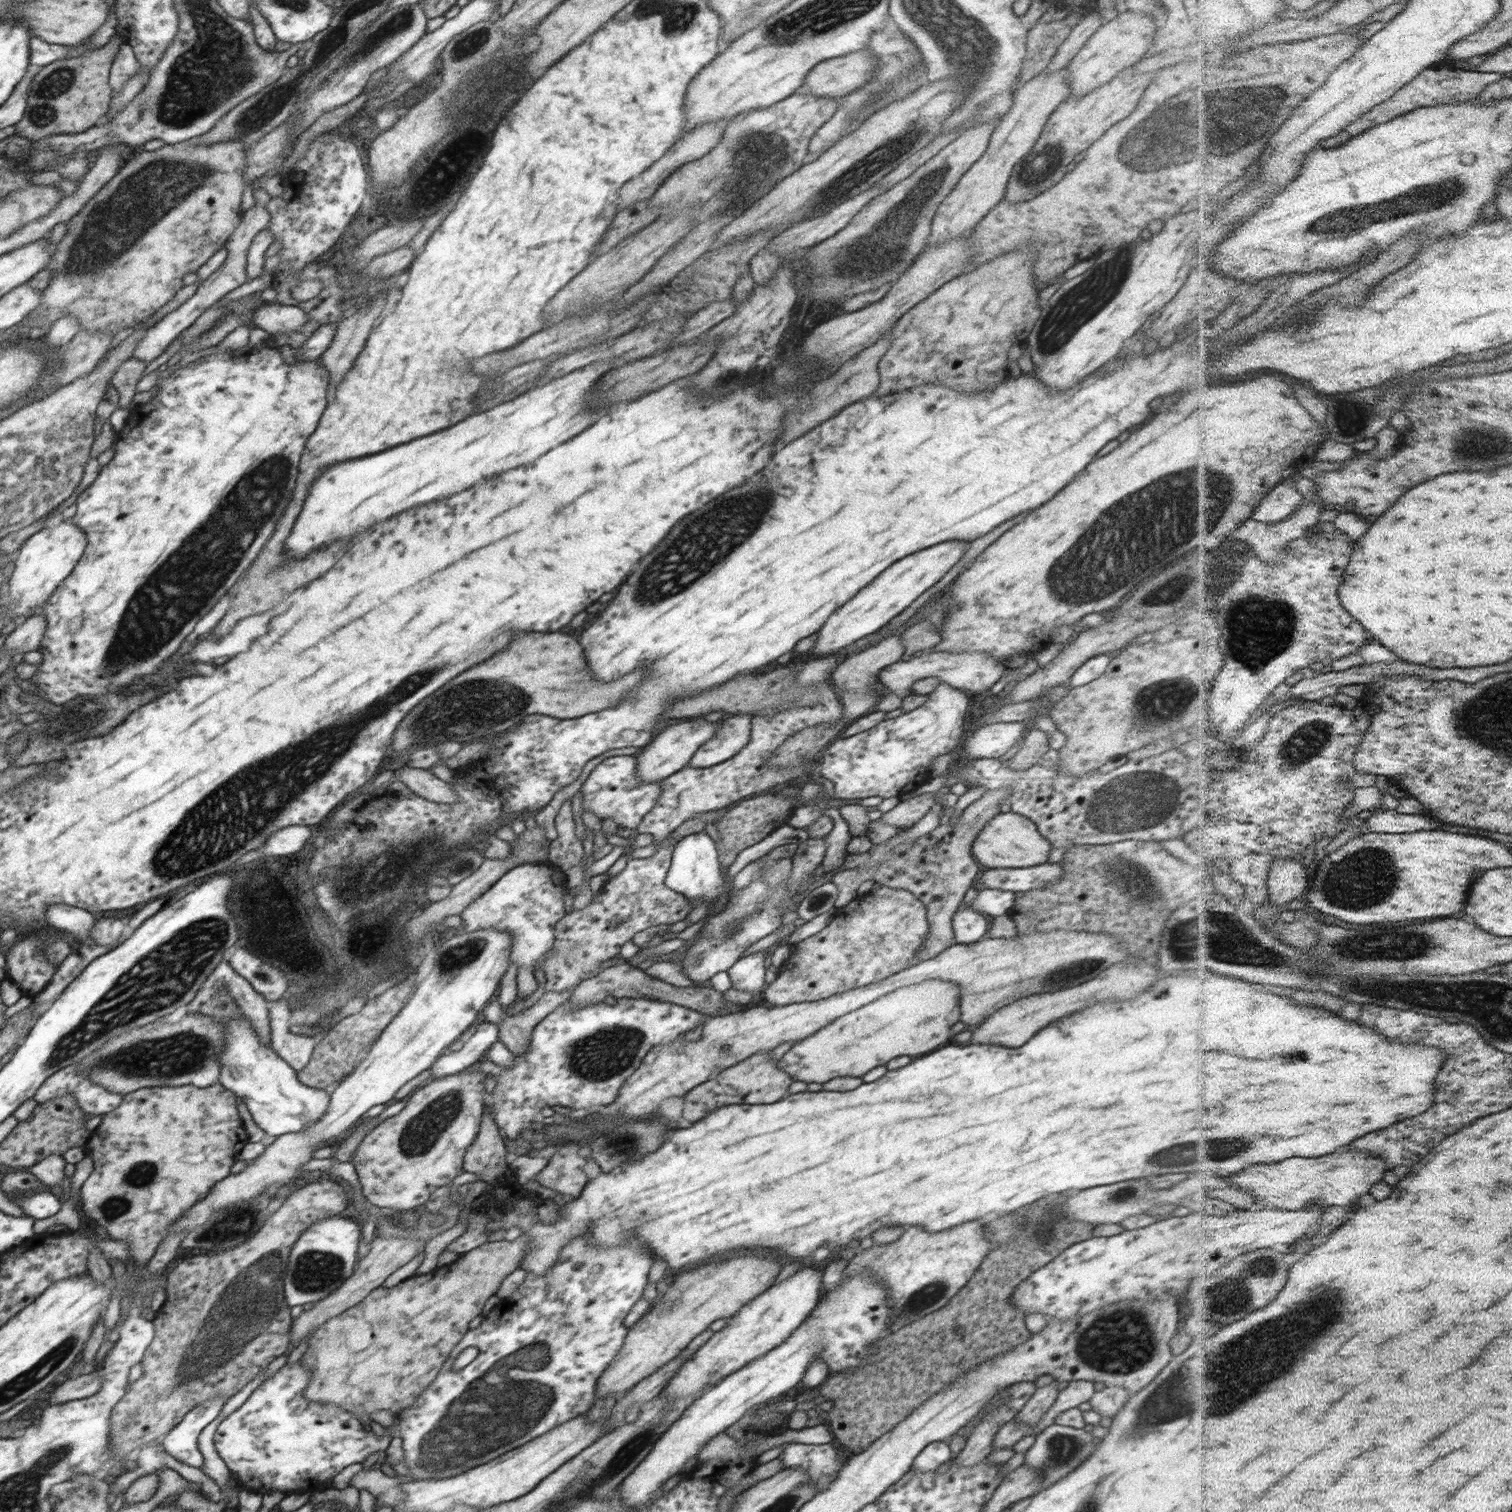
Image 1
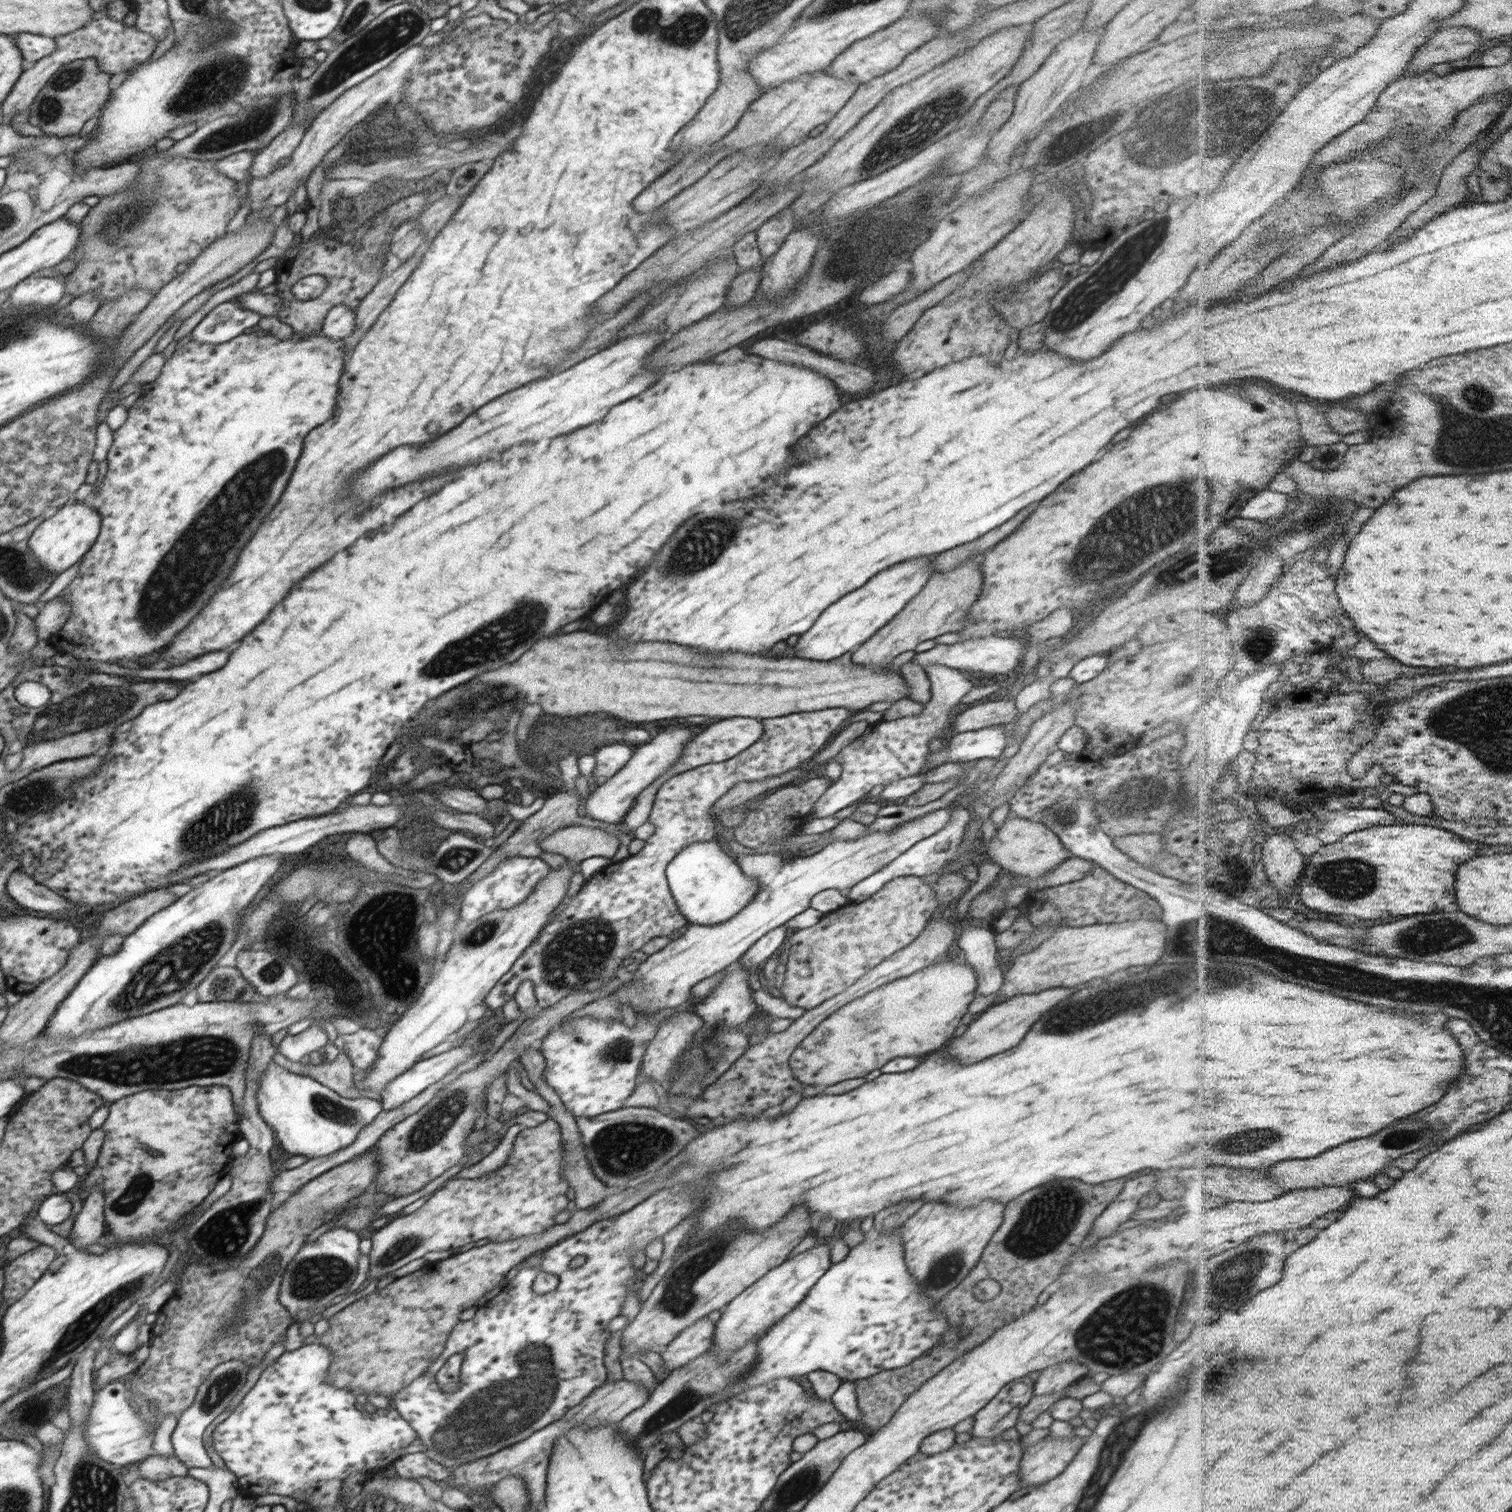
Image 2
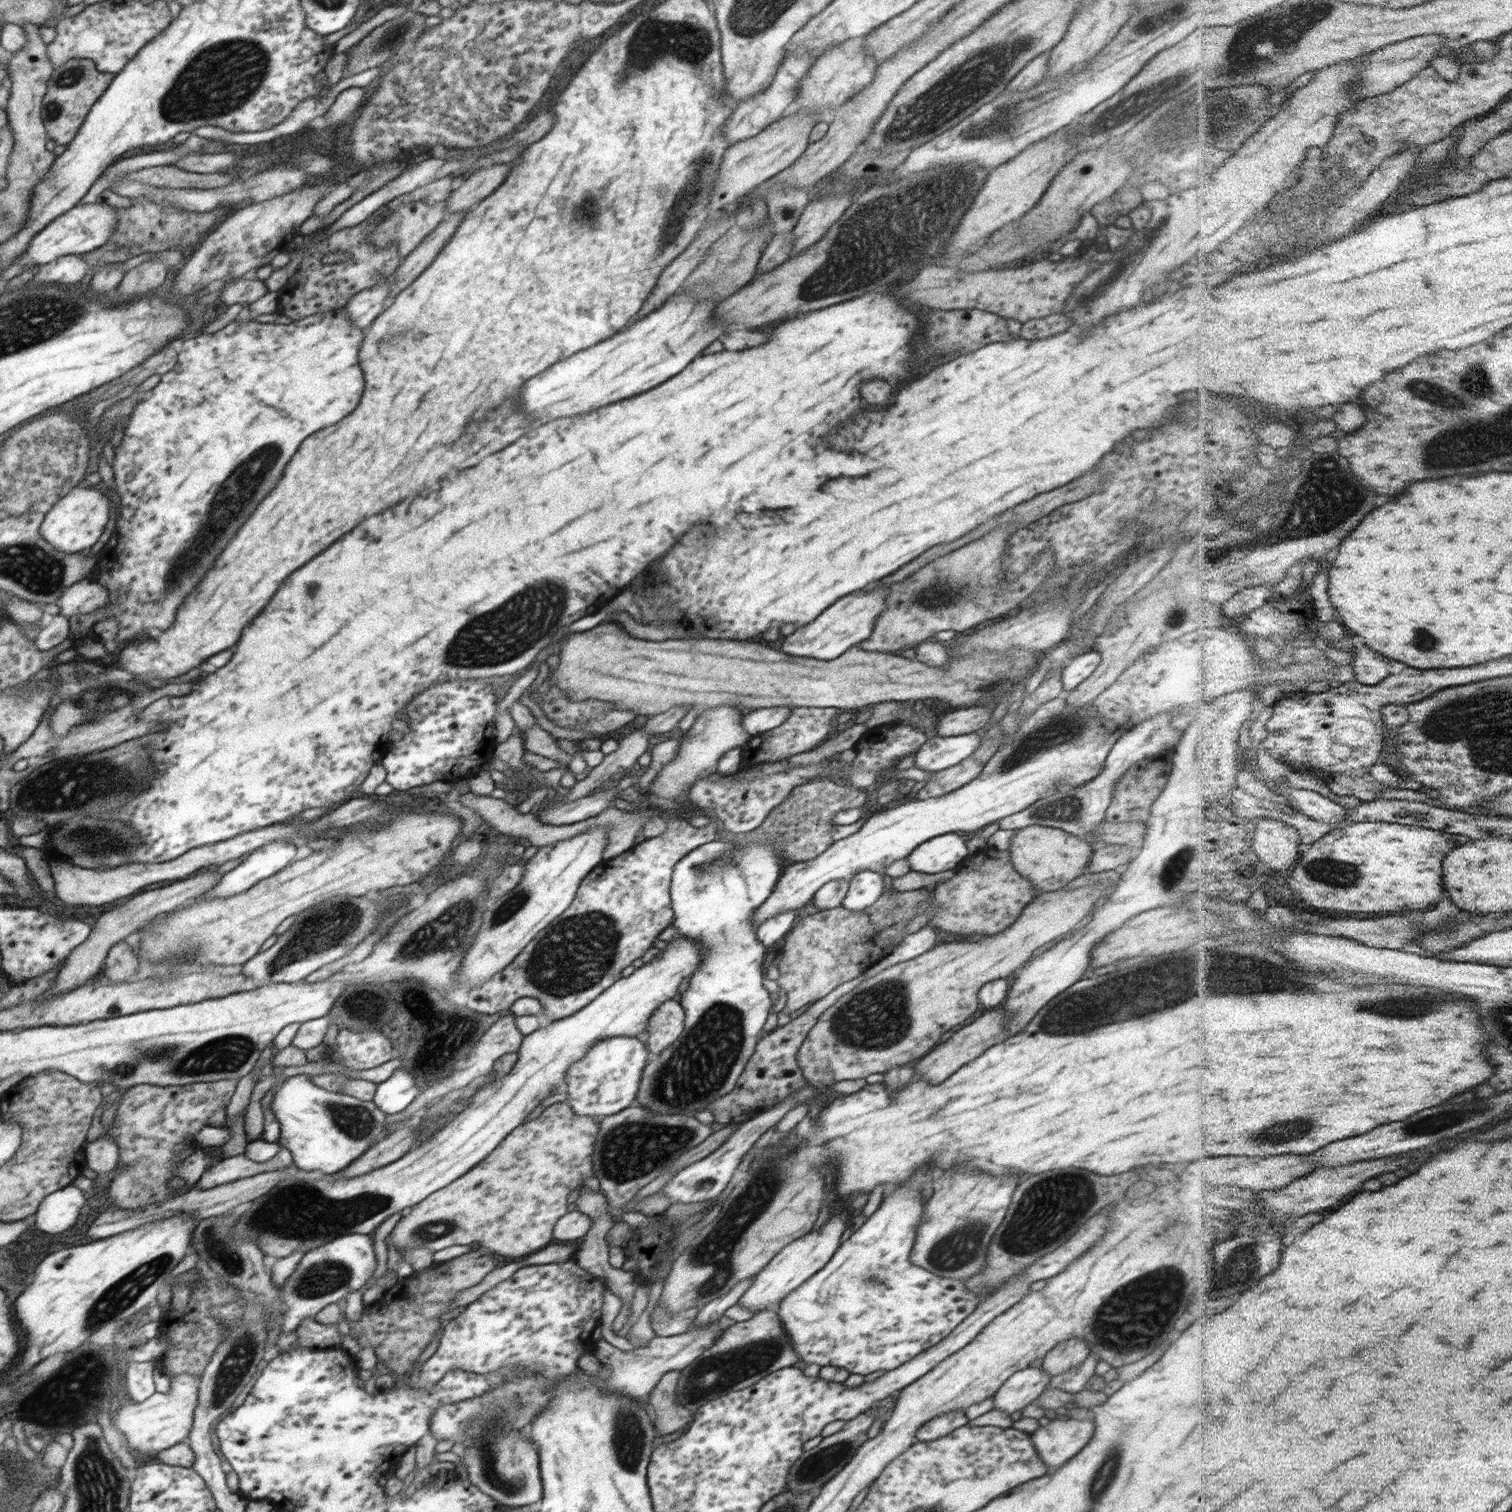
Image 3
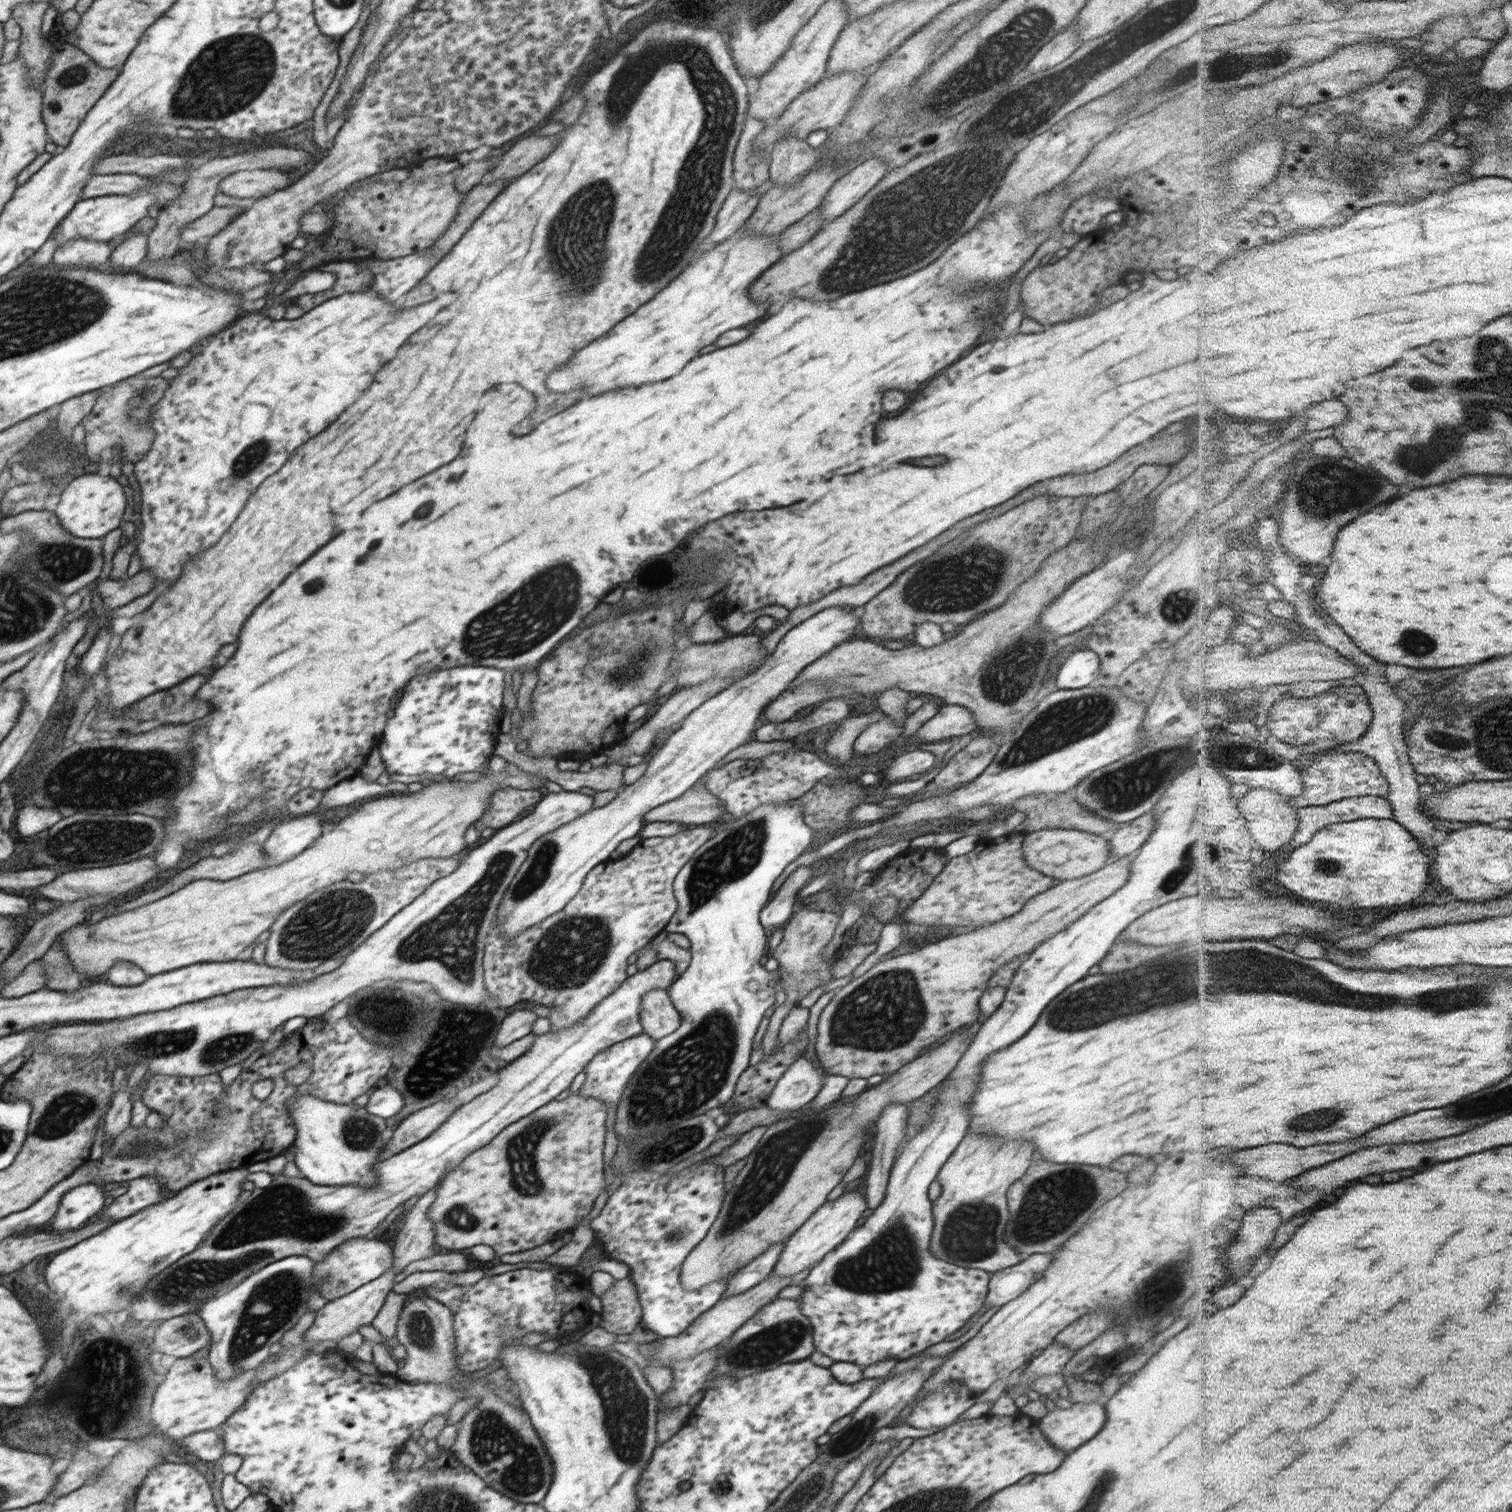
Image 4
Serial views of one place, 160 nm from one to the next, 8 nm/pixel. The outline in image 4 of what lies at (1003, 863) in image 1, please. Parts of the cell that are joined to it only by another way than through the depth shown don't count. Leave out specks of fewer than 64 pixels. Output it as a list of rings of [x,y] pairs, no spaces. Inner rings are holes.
[[[1049,828],[1025,832],[1021,843],[1026,864],[1057,882],[1082,878],[1110,863],[1109,841],[1102,835],[1065,828]]]

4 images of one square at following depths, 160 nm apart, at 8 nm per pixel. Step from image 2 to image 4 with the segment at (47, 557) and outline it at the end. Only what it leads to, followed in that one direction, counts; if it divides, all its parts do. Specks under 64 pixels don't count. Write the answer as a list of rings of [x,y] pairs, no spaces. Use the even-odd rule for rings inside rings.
[[[86,474],[76,477],[66,486],[54,515],[62,527],[78,538],[102,538],[122,526],[127,506],[124,481],[108,474]]]

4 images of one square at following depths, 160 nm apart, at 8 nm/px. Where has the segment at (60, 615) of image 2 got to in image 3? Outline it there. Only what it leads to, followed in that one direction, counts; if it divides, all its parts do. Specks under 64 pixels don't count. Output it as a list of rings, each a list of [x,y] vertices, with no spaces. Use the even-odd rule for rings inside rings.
[[[86,578],[64,589],[55,604],[60,608],[59,614],[71,617],[94,612],[108,601],[107,588],[96,580]]]

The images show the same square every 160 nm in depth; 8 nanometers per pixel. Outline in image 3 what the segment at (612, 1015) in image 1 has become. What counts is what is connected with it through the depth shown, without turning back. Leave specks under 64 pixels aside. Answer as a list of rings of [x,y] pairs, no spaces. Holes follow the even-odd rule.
[[[614,1036],[614,1038],[599,1040],[596,1042],[596,1046],[590,1047],[586,1054],[582,1055],[582,1058],[566,1069],[564,1091],[568,1099],[565,1102],[572,1107],[572,1111],[576,1115],[600,1118],[618,1114],[618,1112],[631,1107],[641,1083],[643,1068],[647,1065],[648,1052],[646,1044],[640,1042],[636,1037]]]

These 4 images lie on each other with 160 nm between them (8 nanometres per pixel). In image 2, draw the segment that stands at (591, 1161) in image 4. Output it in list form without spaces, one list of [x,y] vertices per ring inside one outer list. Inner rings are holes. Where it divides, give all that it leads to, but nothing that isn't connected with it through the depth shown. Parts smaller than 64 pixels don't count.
[[[553,1119],[532,1128],[522,1128],[505,1165],[476,1179],[450,1179],[418,1210],[402,1215],[378,1229],[371,1237],[367,1283],[422,1258],[428,1252],[459,1248],[488,1238],[499,1243],[544,1232],[554,1226],[554,1217],[571,1198],[571,1188],[561,1173],[563,1142]]]

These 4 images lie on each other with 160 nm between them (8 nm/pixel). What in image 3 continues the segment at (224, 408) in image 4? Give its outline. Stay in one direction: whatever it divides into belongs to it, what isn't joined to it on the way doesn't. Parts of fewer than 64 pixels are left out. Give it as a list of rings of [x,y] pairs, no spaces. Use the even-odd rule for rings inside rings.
[[[345,308],[340,309],[332,309],[327,310],[324,314],[314,314],[312,316],[307,316],[302,320],[293,321],[289,325],[286,324],[275,324],[275,323],[260,323],[254,321],[247,321],[246,323],[238,323],[233,321],[229,323],[226,327],[217,331],[216,333],[208,334],[208,335],[198,335],[193,339],[186,340],[180,353],[177,356],[177,363],[172,370],[165,372],[161,375],[161,380],[157,386],[148,390],[143,396],[142,400],[136,404],[127,420],[127,424],[124,428],[124,435],[121,440],[120,447],[115,447],[114,451],[114,461],[113,461],[113,472],[116,474],[115,484],[116,490],[120,497],[120,506],[122,510],[120,510],[120,518],[118,518],[116,522],[117,530],[116,533],[113,533],[109,538],[107,545],[104,549],[102,549],[98,554],[98,569],[96,577],[92,578],[99,582],[102,586],[107,588],[109,592],[109,601],[103,606],[103,608],[108,608],[108,615],[101,616],[98,622],[102,622],[108,619],[114,619],[114,621],[118,621],[120,623],[120,630],[118,630],[118,634],[116,634],[116,638],[112,641],[112,645],[108,645],[113,650],[113,646],[120,648],[129,642],[137,642],[137,640],[142,640],[142,638],[148,638],[150,636],[150,632],[152,630],[166,630],[166,628],[170,628],[172,624],[174,624],[174,618],[176,618],[176,610],[178,610],[178,606],[184,602],[184,598],[198,586],[198,582],[204,578],[204,574],[214,566],[214,562],[216,562],[216,558],[222,554],[222,550],[228,546],[228,542],[234,538],[234,534],[236,534],[236,530],[252,516],[252,512],[256,510],[256,506],[264,500],[264,496],[270,492],[270,490],[274,490],[274,486],[276,486],[276,482],[280,480],[280,476],[282,476],[282,472],[284,472],[284,466],[287,466],[288,461],[292,460],[292,455],[296,454],[296,450],[301,445],[302,440],[306,438],[306,436],[310,436],[310,434],[314,434],[316,430],[322,430],[322,428],[326,428],[326,426],[332,426],[332,424],[336,424],[338,420],[342,420],[344,416],[348,416],[354,408],[356,408],[356,404],[358,404],[358,400],[360,400],[360,396],[362,396],[362,390],[364,390],[364,376],[362,376],[362,370],[360,370],[360,362],[358,362],[358,354],[360,348],[360,343],[363,341],[365,335],[365,329],[360,328],[359,326],[354,326],[353,322],[351,322],[351,318],[349,318],[349,314],[345,312]]]

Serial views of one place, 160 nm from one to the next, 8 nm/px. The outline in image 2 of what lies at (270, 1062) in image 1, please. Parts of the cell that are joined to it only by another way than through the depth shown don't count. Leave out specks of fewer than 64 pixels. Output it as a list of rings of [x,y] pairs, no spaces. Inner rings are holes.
[[[274,1061],[268,1063],[264,1072],[257,1078],[255,1097],[260,1117],[275,1131],[276,1144],[286,1152],[302,1155],[306,1160],[331,1155],[339,1148],[352,1144],[360,1130],[369,1125],[382,1111],[382,1104],[376,1100],[369,1097],[344,1098],[317,1080],[294,1074],[286,1066],[281,1067]]]

